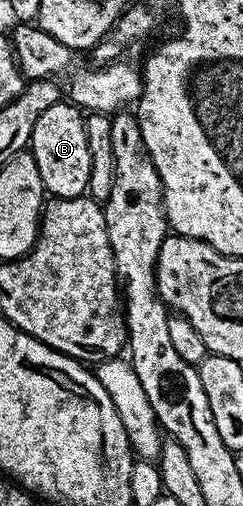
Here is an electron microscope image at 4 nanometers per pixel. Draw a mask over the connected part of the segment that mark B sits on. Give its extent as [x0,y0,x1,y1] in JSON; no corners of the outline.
[29,102,92,200]

